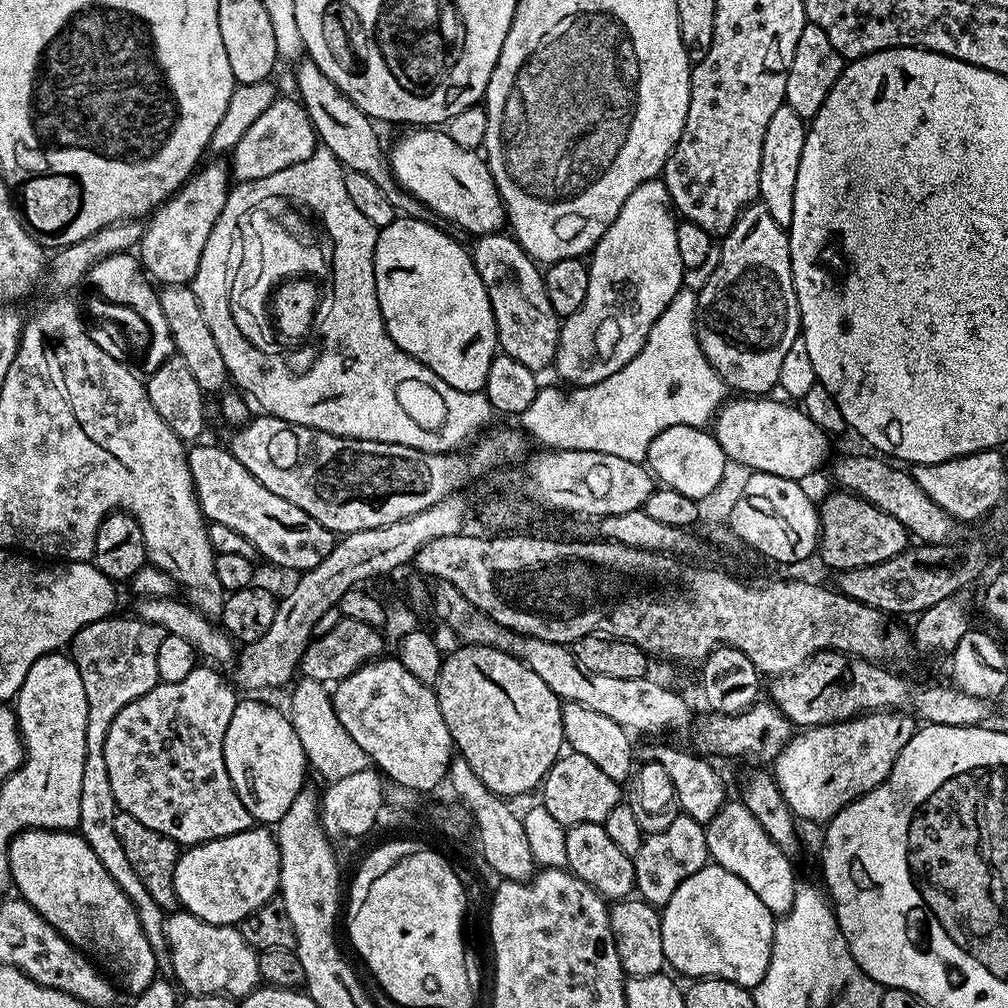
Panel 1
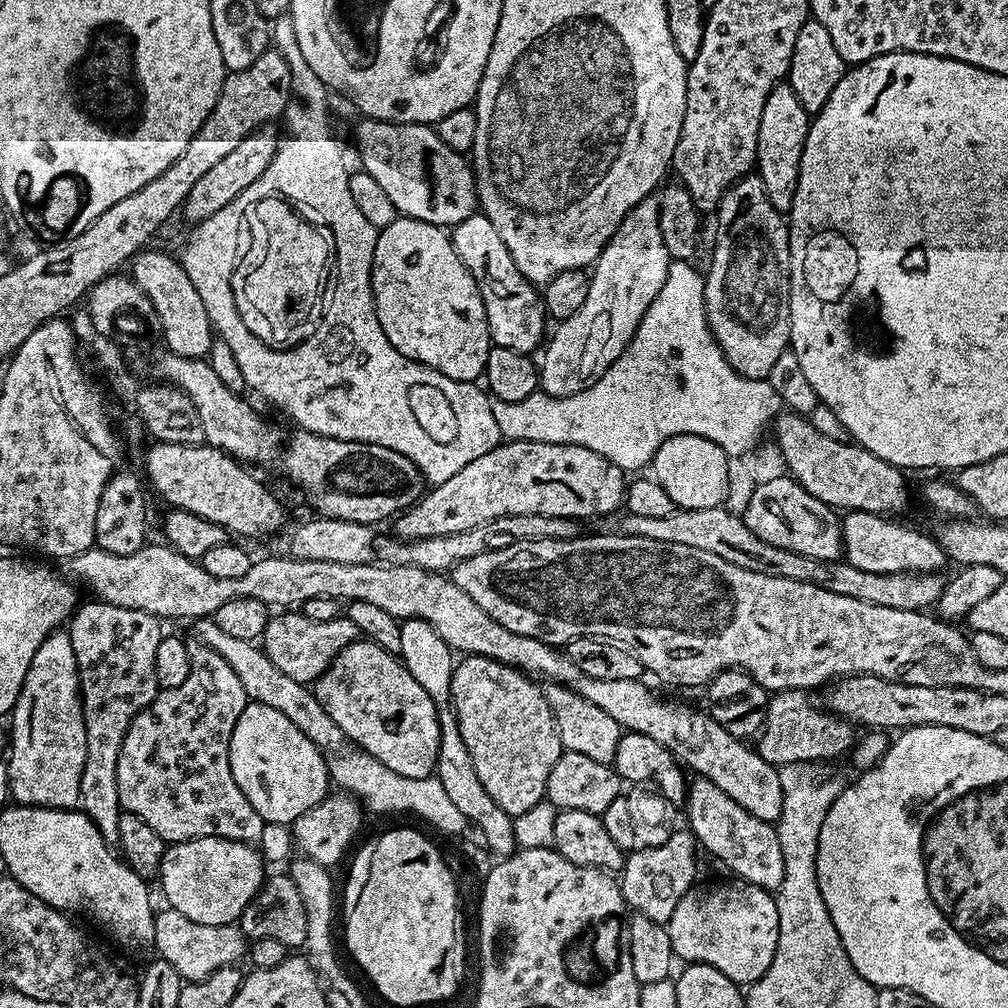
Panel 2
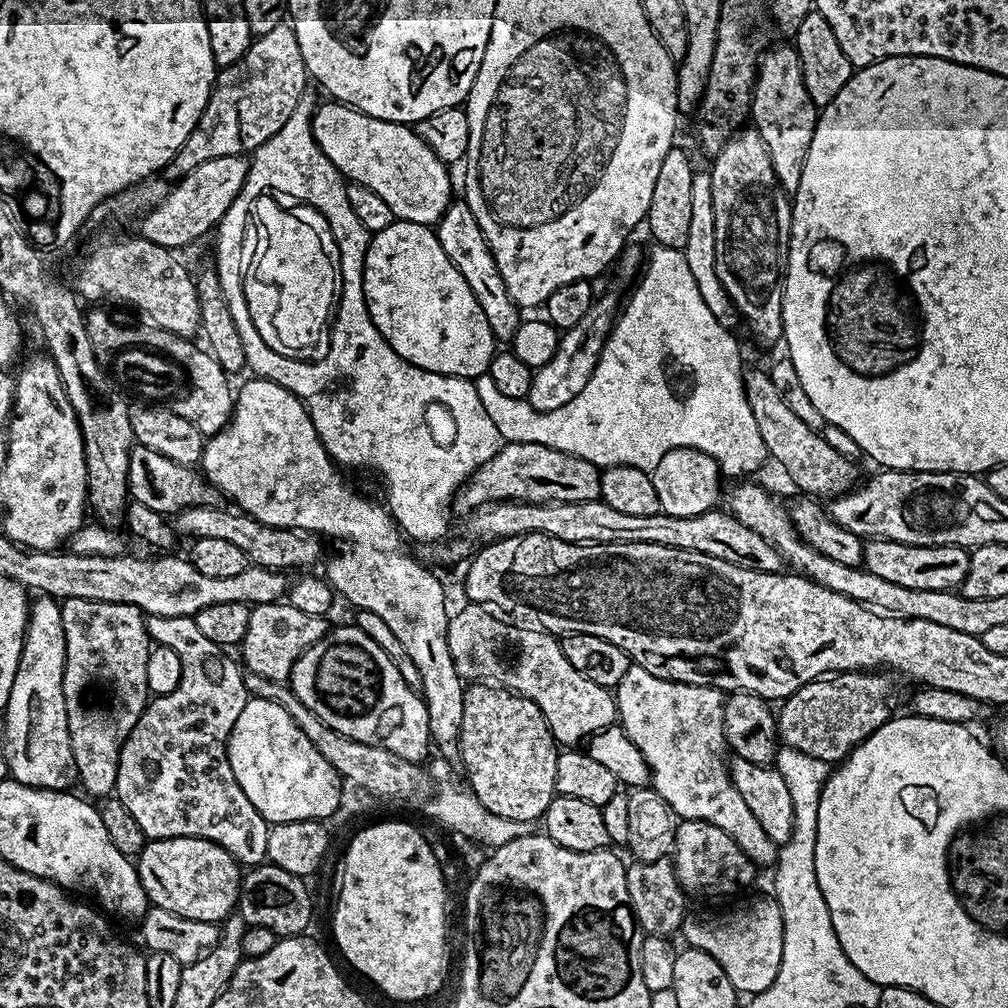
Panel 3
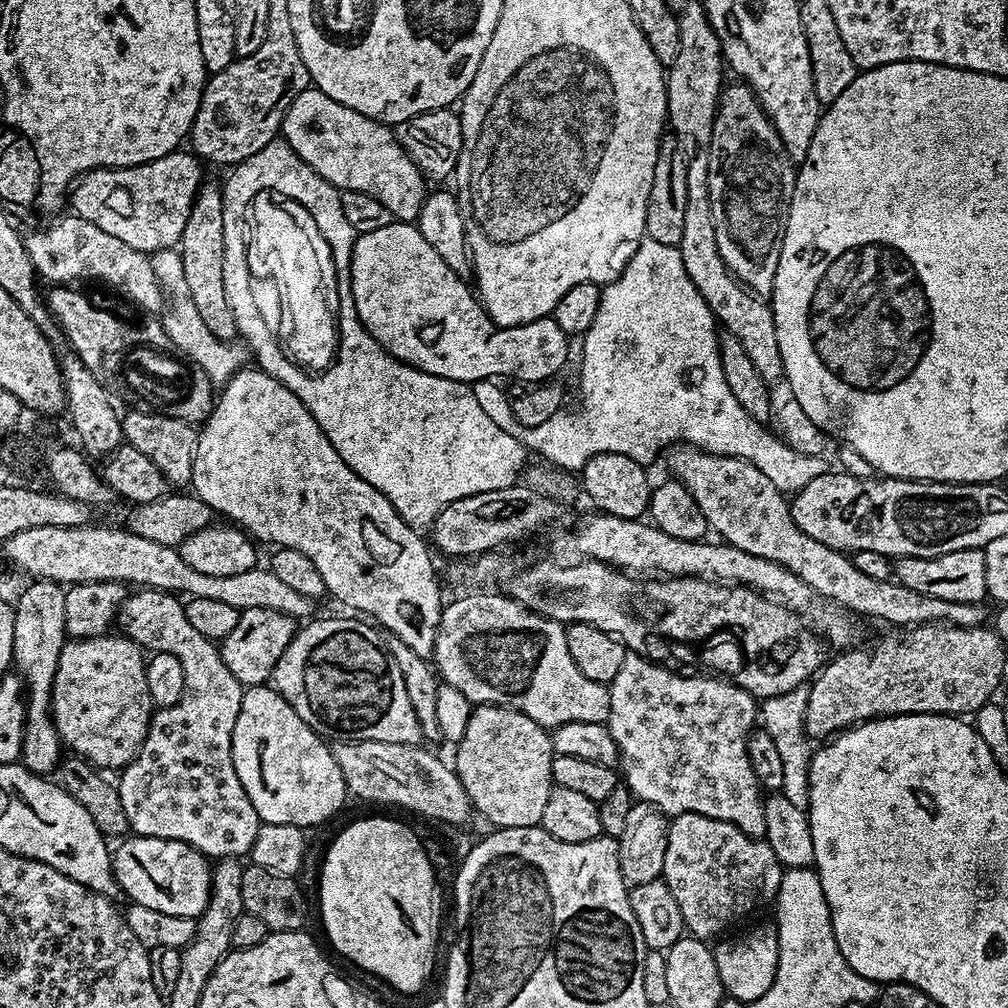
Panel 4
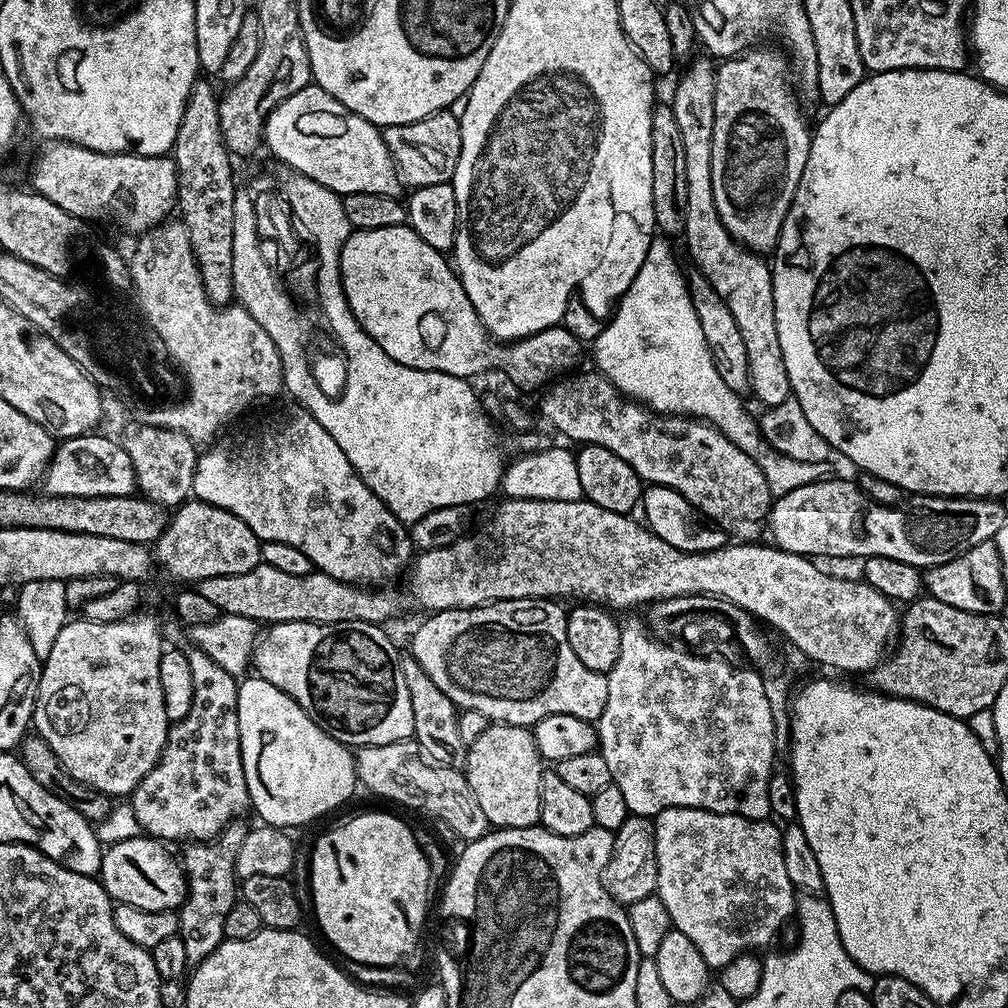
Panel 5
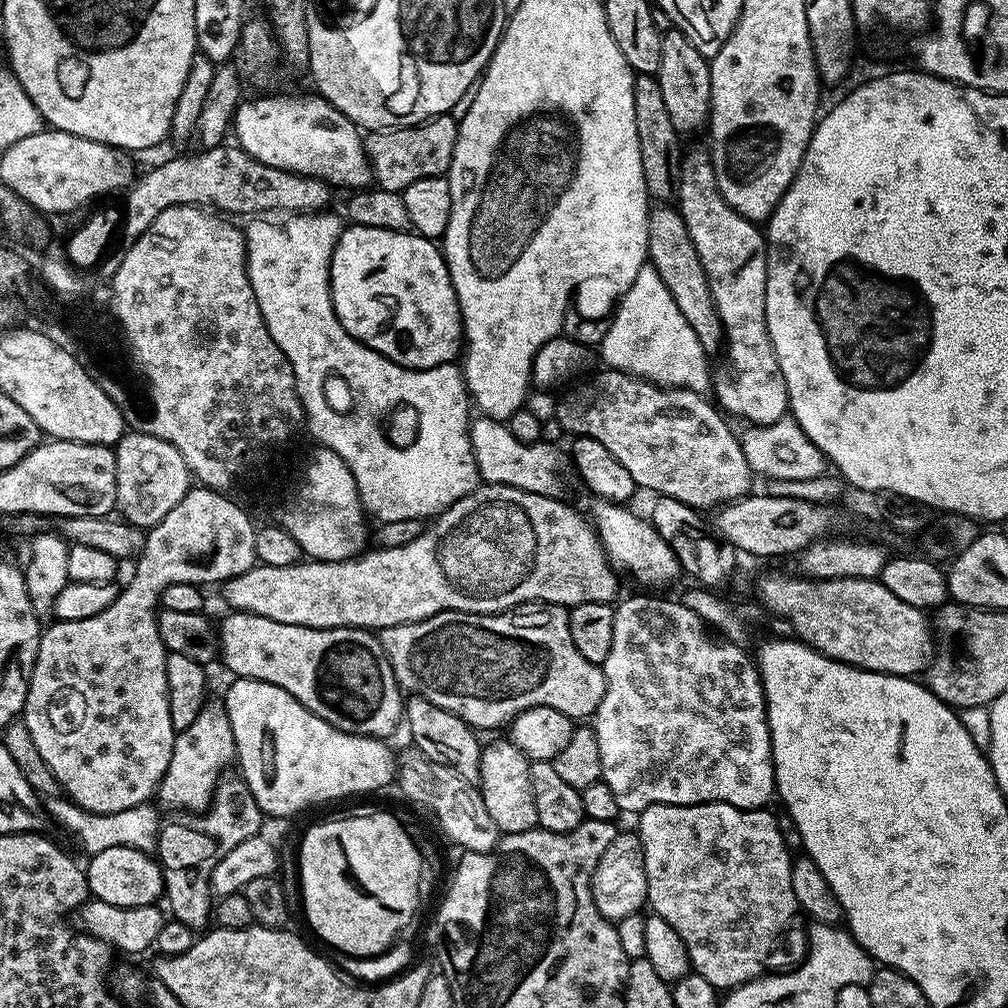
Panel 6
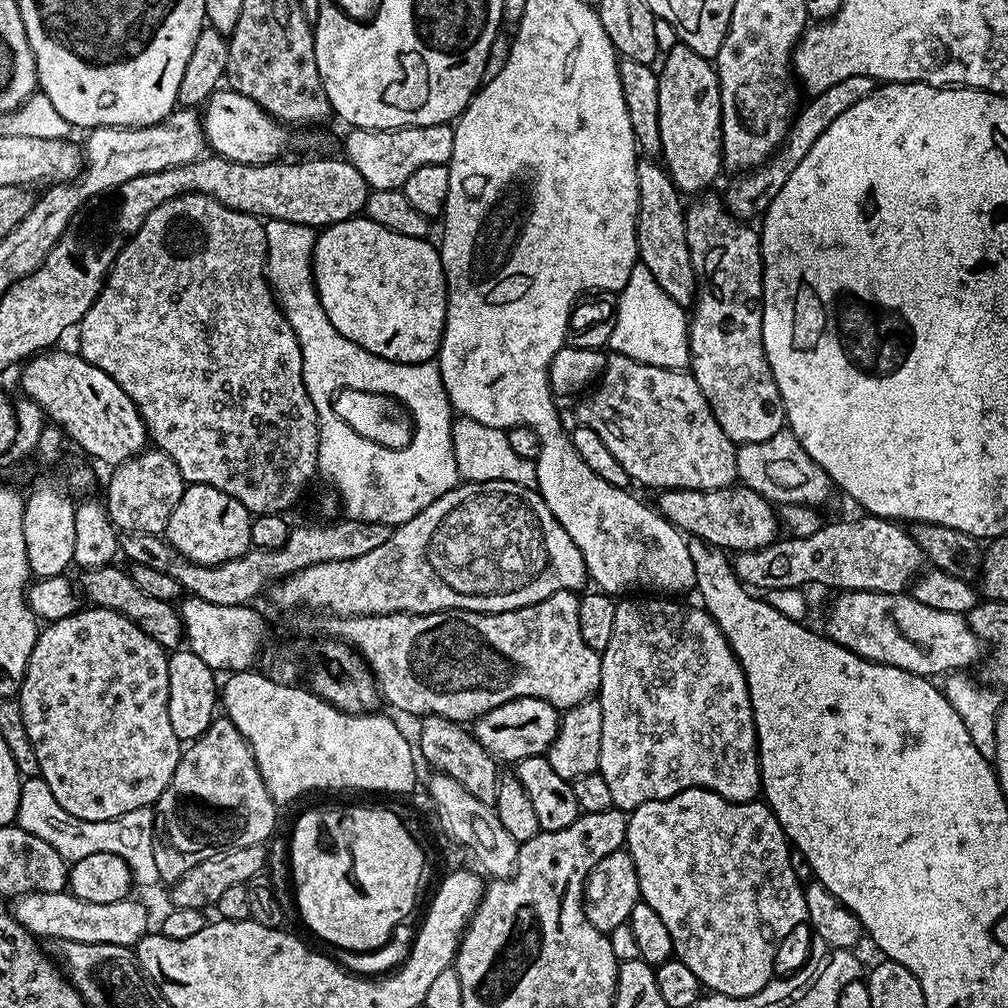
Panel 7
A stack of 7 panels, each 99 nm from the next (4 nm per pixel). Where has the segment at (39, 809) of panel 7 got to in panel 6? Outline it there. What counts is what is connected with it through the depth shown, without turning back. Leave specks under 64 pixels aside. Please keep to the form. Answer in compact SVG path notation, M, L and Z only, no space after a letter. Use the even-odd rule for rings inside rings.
M52 798L47 801L46 812L53 816L88 854L102 850L110 850L110 846L130 846L134 850L152 854L156 850L156 839L160 837L162 816L151 803L139 804L130 810L122 810L114 814L98 814L86 812L67 798Z

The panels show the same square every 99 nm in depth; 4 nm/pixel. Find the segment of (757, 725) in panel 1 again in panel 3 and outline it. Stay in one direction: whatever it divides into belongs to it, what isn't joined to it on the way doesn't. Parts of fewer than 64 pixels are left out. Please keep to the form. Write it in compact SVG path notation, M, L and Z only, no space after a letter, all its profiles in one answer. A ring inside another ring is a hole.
M865 670L837 672L810 681L779 705L776 716L779 743L785 748L802 750L802 754L810 754L810 758L818 758L829 766L839 765L897 711L900 696L888 676L891 675L880 670Z

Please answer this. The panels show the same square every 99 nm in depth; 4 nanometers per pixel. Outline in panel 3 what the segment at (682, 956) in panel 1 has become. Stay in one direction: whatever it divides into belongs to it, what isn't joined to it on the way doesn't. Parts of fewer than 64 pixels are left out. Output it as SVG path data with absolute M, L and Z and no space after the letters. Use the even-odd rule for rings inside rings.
M771 895L760 896L757 900L752 900L749 904L744 904L741 908L736 908L733 912L728 912L724 916L724 924L716 916L704 916L701 920L685 919L682 925L682 936L685 936L687 943L698 950L706 950L726 970L726 978L736 988L737 993L755 994L766 990L774 978L778 978L778 970L782 966L782 938L784 937L784 927L782 926L782 910L778 902Z

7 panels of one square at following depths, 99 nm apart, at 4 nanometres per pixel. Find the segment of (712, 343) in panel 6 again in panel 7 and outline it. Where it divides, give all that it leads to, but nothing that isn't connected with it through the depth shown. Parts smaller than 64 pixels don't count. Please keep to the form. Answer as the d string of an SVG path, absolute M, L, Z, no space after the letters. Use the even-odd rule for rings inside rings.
M644 158L636 166L638 186L638 214L636 215L636 254L639 263L654 274L654 282L686 310L693 307L696 298L696 271L690 262L690 246L686 242L686 211L682 194L668 177L668 169L655 159Z

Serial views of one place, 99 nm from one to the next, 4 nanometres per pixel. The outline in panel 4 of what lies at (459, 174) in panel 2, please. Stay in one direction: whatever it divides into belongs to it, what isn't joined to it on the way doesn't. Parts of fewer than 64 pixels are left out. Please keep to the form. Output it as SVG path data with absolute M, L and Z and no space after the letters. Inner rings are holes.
M309 86L298 98L294 98L284 116L282 129L283 139L315 172L322 174L326 182L330 182L341 190L362 190L362 194L370 194L370 198L378 198L386 210L400 222L415 222L422 210L422 202L426 195L426 177L420 167L406 154L404 147L396 140L396 133L387 124L379 120L371 120L368 116L358 114L330 98L315 86Z

